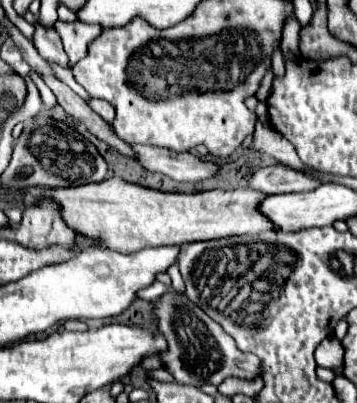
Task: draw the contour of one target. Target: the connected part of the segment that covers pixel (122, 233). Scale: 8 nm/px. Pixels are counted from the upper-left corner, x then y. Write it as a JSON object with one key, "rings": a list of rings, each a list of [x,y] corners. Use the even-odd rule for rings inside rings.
{"rings":[[[120,177],[104,179],[100,183],[68,187],[68,189],[26,189],[36,199],[48,195],[62,203],[62,217],[74,231],[82,231],[88,237],[100,239],[104,247],[134,253],[146,247],[160,245],[184,245],[194,241],[208,241],[234,235],[258,235],[262,231],[276,231],[270,219],[264,219],[258,205],[268,195],[254,189],[210,189],[200,193],[164,193],[148,189],[136,183],[128,183]]]}

